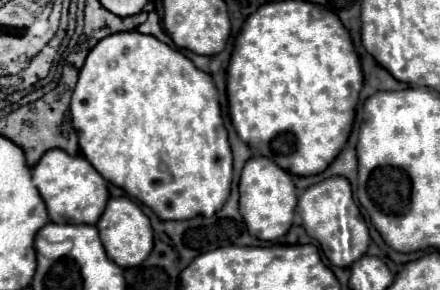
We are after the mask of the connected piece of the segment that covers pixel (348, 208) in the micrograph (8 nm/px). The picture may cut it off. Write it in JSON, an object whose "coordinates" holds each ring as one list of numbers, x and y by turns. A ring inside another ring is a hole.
{"coordinates":[[332,176,306,188,304,194,298,198,294,223,302,226,310,238,320,242,322,252,326,254,332,266,348,268,352,262,356,262,356,258,362,258,368,250,368,226,360,214,360,208,352,200,350,182,342,176]]}

